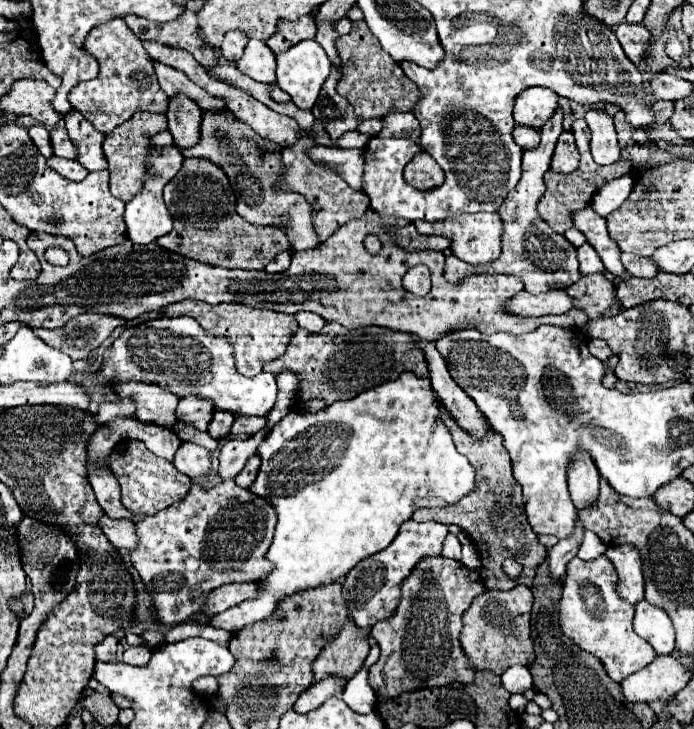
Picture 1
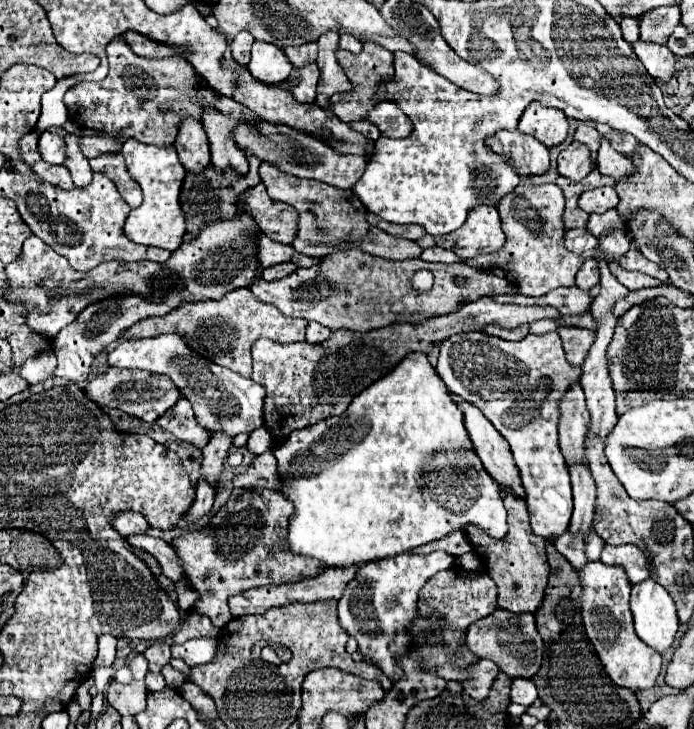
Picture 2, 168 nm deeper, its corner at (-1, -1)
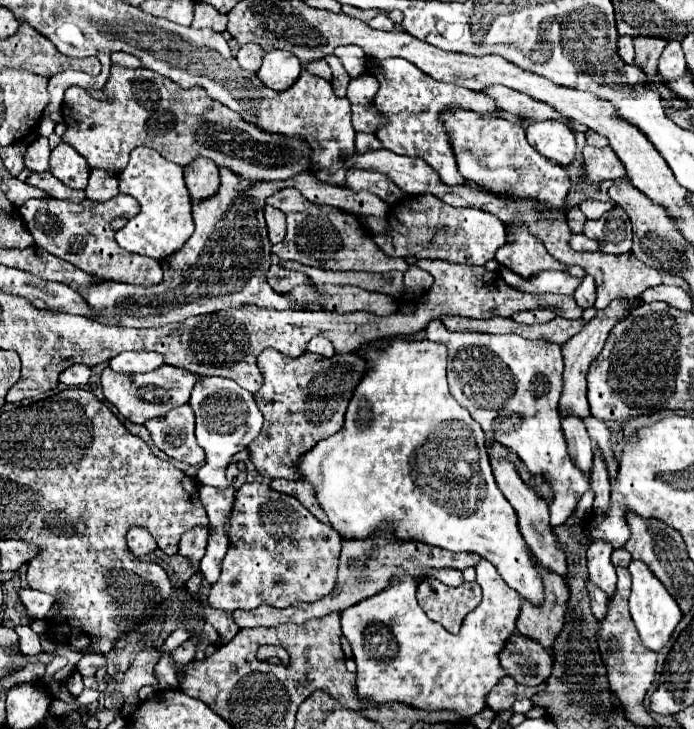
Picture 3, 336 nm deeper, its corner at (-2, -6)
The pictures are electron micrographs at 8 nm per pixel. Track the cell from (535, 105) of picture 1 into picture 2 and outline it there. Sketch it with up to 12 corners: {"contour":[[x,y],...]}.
{"contour":[[531,103],[519,131],[545,147],[567,139],[569,121],[559,109]]}

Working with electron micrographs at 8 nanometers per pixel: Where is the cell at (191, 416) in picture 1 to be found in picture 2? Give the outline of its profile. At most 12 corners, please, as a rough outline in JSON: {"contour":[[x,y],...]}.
{"contour":[[181,397],[155,423],[203,449],[209,441],[195,421],[191,403]]}

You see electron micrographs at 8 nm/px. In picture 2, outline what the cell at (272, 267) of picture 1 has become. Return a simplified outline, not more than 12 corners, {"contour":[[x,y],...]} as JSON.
{"contour":[[279,263],[263,269],[265,281],[275,281],[291,275],[295,263]]}

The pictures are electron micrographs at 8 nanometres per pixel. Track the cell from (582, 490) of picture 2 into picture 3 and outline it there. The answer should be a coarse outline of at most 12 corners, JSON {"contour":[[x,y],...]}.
{"contour":[[564,418],[570,458],[590,476],[594,452],[584,422]]}

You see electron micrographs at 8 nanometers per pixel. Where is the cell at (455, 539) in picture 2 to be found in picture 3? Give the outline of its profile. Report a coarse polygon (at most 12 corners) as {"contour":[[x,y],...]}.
{"contour":[[382,536],[346,540],[330,596],[234,610],[240,628],[342,612],[390,576],[476,566],[478,554]]}

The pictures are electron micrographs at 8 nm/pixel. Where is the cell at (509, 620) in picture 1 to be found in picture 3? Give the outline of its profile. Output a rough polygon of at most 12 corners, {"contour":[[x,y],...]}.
{"contour":[[514,632],[500,664],[518,684],[538,686],[552,658],[536,640]]}

